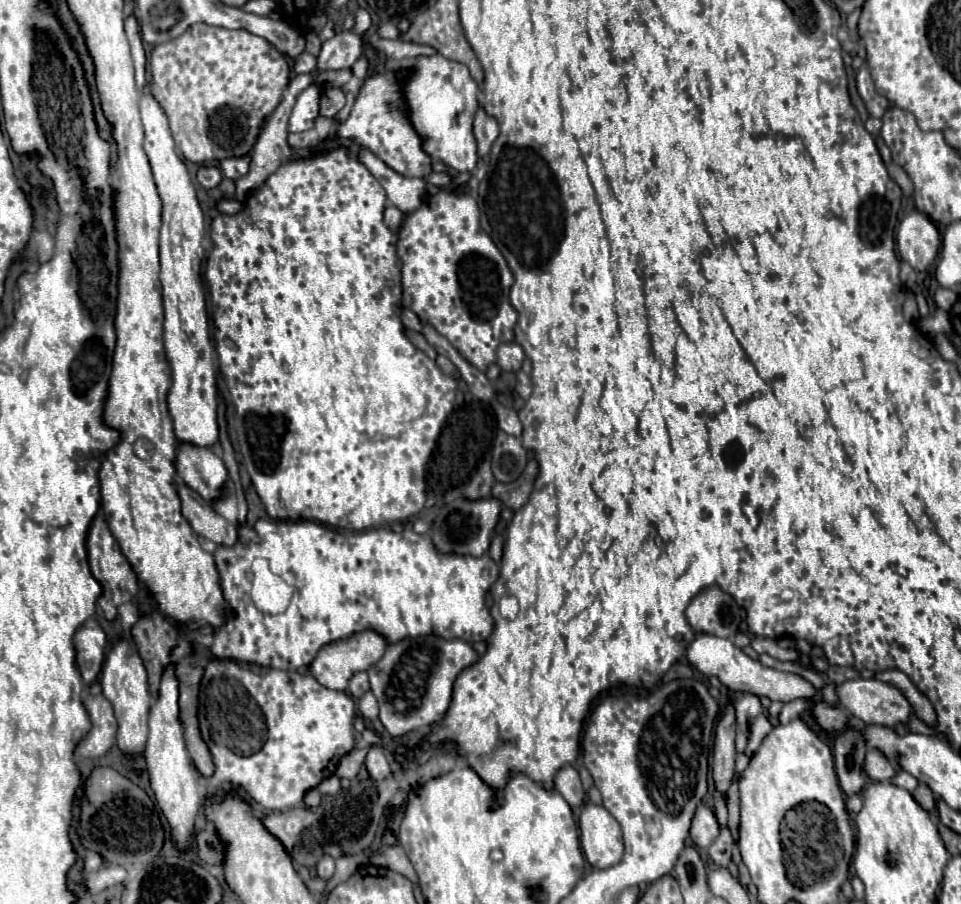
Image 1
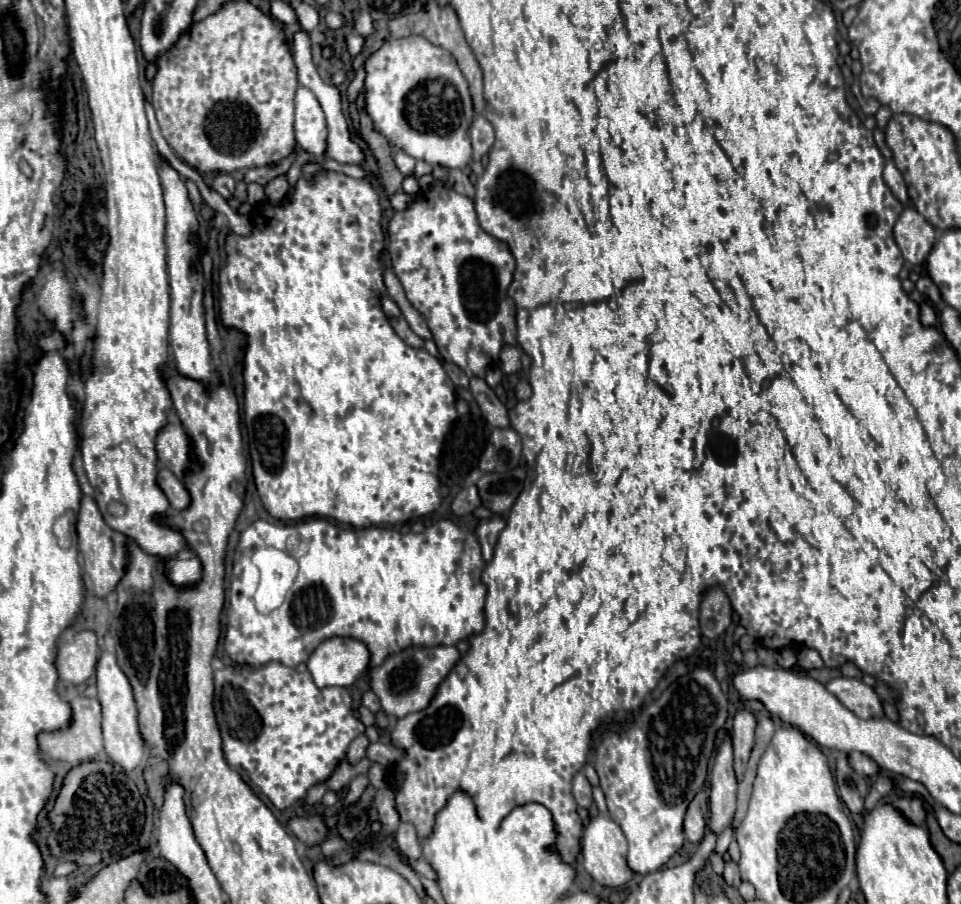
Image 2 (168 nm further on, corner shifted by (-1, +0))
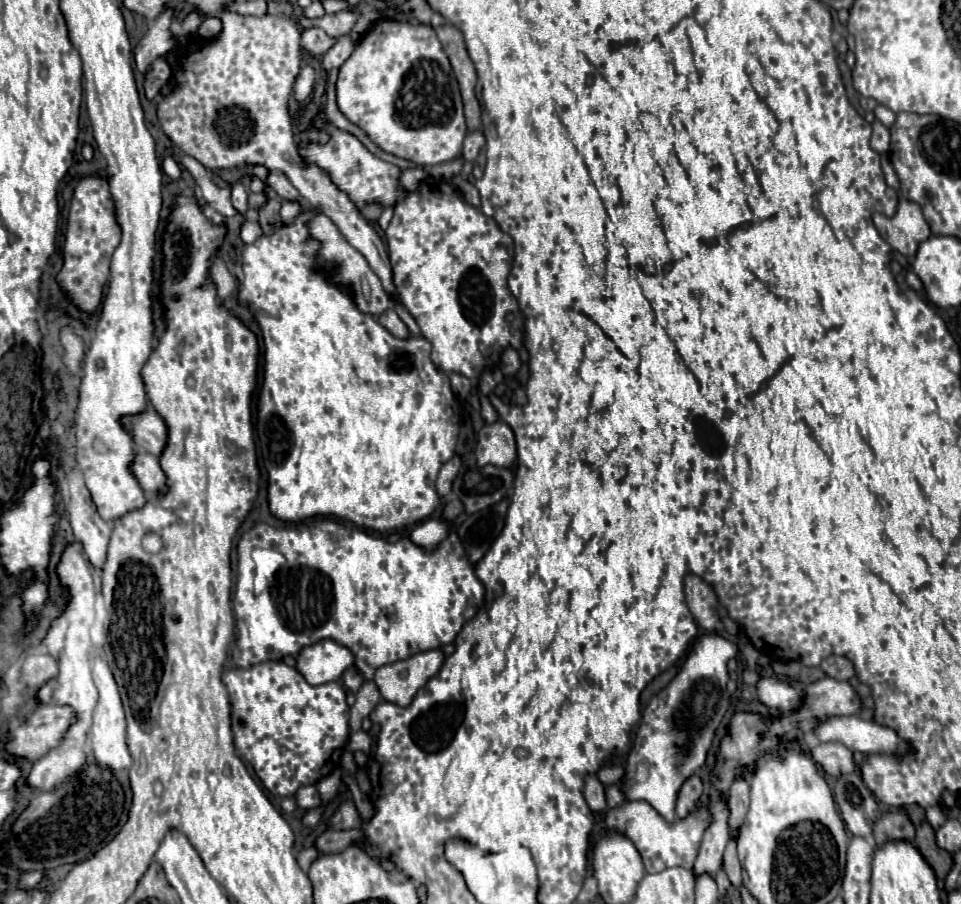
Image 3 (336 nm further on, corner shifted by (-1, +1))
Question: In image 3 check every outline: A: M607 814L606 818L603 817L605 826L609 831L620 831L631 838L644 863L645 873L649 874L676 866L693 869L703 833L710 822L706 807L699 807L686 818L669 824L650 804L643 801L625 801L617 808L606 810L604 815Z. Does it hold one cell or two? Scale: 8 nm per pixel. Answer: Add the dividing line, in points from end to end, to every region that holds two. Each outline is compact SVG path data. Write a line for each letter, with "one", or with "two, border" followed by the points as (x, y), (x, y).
A: one

